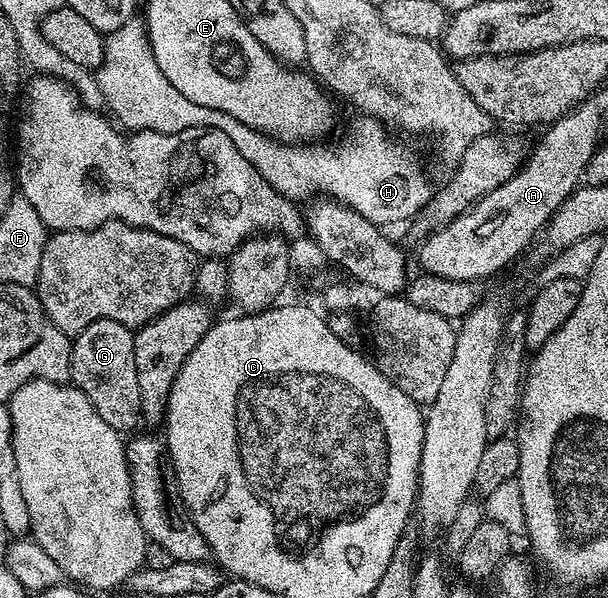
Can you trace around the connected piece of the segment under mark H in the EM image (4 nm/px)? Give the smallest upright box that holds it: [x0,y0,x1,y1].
[95,18,433,225]

